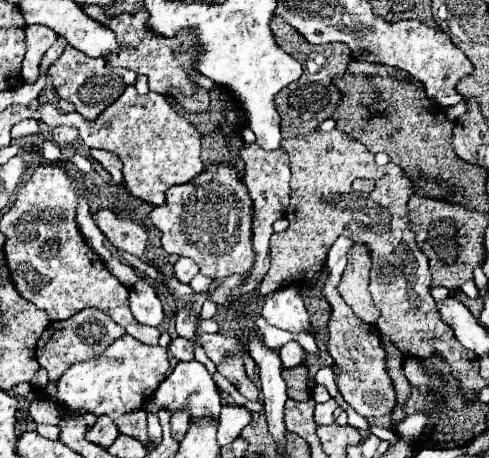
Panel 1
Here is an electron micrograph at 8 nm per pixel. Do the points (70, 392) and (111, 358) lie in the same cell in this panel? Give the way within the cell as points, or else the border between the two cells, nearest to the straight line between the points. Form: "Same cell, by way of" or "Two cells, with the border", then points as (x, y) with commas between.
Same cell, by way of (90, 377)

